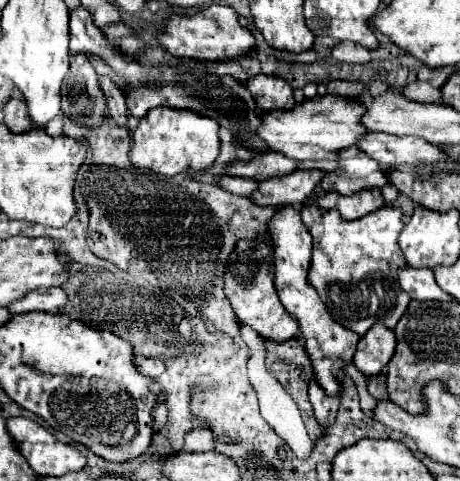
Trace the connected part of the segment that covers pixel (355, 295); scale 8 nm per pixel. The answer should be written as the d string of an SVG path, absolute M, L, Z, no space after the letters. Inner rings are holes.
M304 205L302 221L314 239L314 253L312 253L308 283L312 287L316 287L320 299L332 313L334 321L338 321L346 329L352 329L358 335L368 333L368 329L376 323L384 325L388 329L394 329L396 323L400 321L400 317L404 315L408 303L412 301L408 293L404 293L400 287L396 287L394 277L390 273L390 263L402 259L398 235L404 229L404 213L396 207L380 207L378 211L368 213L356 221L344 221L340 217L340 213L336 213L334 209L326 211L316 205Z

